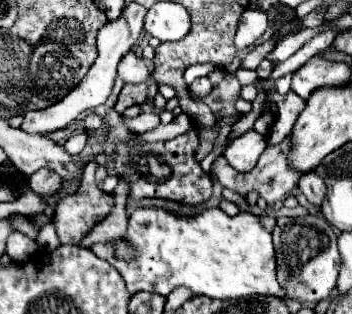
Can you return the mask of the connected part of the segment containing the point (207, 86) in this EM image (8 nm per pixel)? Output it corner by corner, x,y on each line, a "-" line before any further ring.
197,78
197,80
189,86
189,90
191,90
195,96
203,98
203,96
207,96
207,94
213,90
213,84
209,82
209,78

